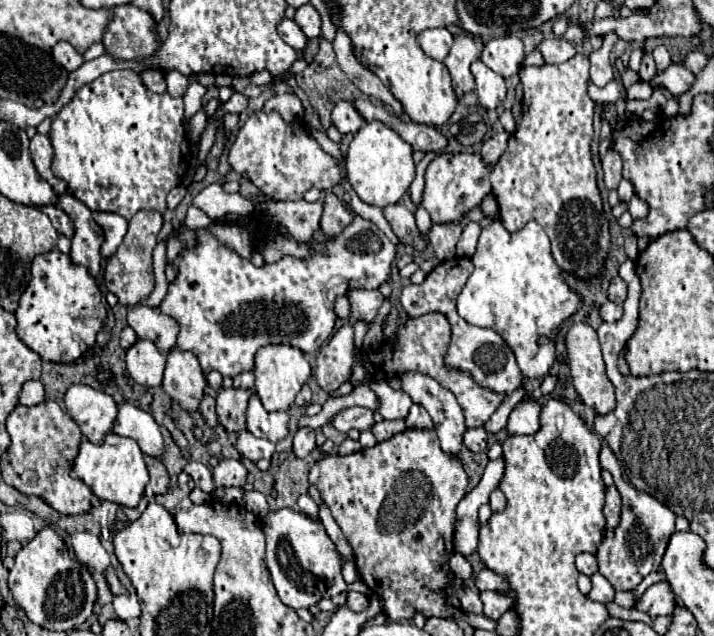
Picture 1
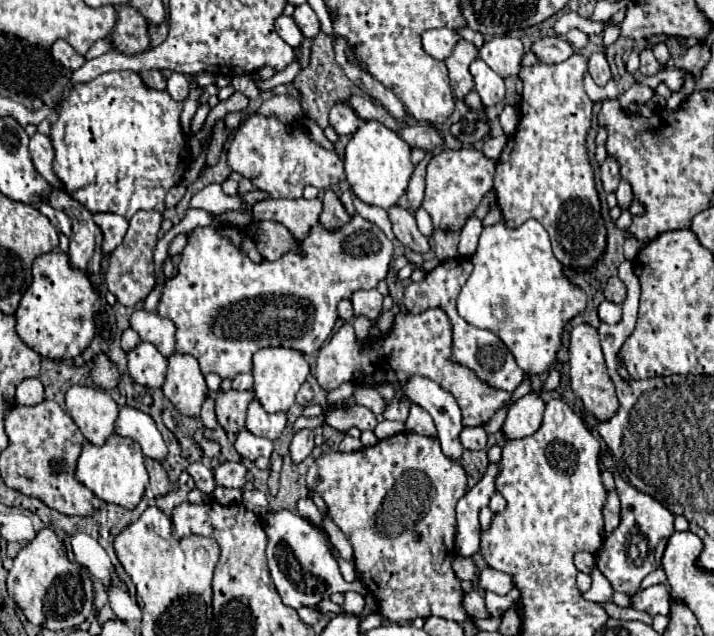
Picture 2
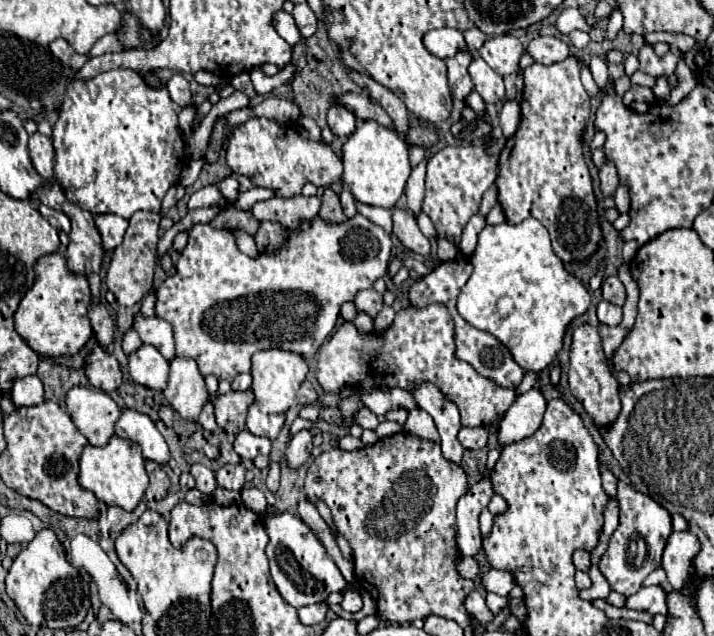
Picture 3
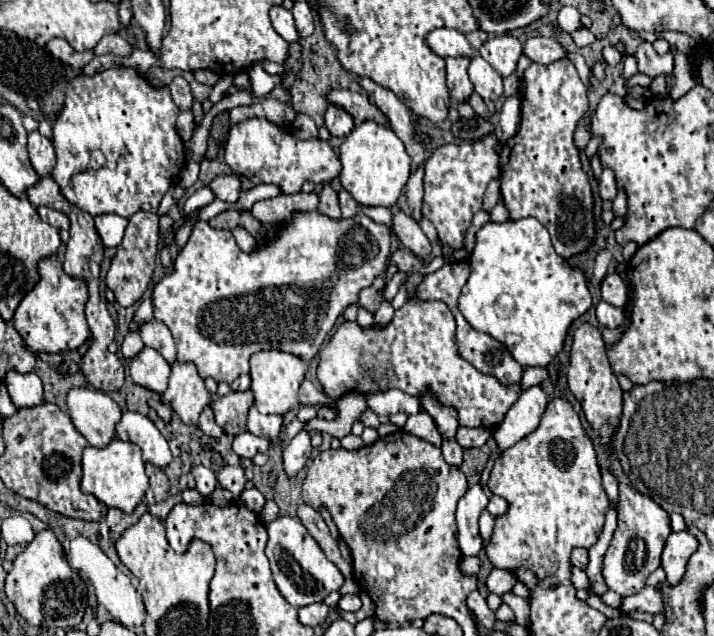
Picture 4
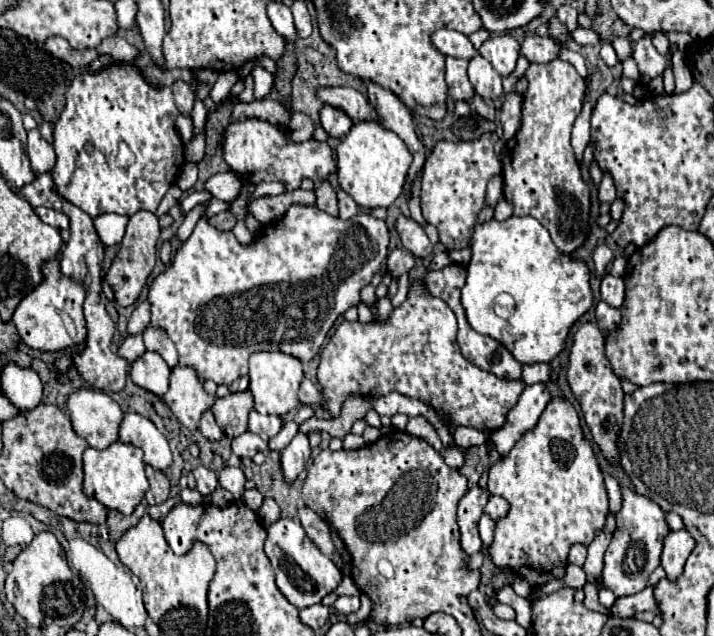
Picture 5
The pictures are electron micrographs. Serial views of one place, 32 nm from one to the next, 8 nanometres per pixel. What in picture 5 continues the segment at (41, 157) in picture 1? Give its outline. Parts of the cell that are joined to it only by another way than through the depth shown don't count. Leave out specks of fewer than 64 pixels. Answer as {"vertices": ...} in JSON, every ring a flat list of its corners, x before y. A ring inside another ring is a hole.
{"vertices":[[34,128,28,132,28,158,30,158,30,166,32,166,32,172,38,176,40,172,50,172,54,162,56,162,56,154,54,154,54,148,52,144,48,144,40,130]]}

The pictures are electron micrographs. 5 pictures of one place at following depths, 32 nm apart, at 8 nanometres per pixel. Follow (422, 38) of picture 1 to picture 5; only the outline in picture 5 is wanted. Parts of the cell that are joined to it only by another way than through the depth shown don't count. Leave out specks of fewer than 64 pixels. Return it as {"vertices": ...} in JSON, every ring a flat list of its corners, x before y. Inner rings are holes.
{"vertices":[[440,28,432,34,432,42,444,56,456,56,456,58,470,60,476,54,468,36,462,32,456,32,456,30]]}

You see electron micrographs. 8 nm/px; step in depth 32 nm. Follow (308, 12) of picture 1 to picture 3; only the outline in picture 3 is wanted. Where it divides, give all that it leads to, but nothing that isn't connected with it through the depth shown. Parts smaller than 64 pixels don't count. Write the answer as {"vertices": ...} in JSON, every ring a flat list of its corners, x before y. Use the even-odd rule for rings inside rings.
{"vertices":[[308,2,296,4,292,14,294,14,296,26,298,26,298,30,300,30,300,34,302,34,304,38,308,38,308,36,312,36,312,34,316,32,316,16,314,16,314,12,310,10]]}

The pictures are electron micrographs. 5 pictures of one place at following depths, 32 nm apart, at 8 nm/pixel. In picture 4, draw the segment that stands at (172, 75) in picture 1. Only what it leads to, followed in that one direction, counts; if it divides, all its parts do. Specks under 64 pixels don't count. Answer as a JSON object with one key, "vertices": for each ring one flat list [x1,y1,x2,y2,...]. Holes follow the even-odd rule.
{"vertices":[[182,76,172,80,170,90,172,90,172,98,174,98,174,102,180,110,190,110,192,108,192,102,194,102,192,90,190,90,190,84]]}

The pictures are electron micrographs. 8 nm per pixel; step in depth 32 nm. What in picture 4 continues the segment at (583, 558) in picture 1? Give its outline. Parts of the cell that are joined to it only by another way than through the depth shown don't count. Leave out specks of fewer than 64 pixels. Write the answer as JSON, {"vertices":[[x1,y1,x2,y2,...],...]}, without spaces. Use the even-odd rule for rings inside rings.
{"vertices":[[574,548,570,554,570,562,578,568,586,568,588,564,588,550,586,548]]}

